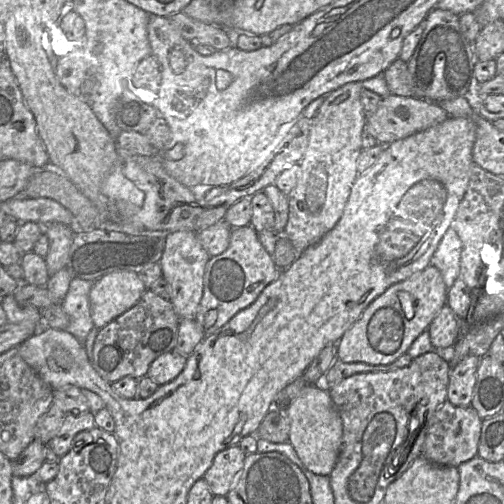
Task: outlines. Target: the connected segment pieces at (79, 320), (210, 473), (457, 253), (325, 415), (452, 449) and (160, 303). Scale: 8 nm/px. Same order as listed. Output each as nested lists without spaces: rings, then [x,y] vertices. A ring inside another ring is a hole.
[[[73,278],[60,305],[69,318],[66,328],[84,347],[85,340],[95,326],[90,312],[89,294],[95,281]]]
[[[233,446],[218,452],[203,478],[214,496],[227,496],[245,461],[246,454],[240,446]]]
[[[451,223],[450,228],[442,237],[431,258],[430,264],[440,270],[448,289],[461,274],[461,253],[463,246]]]
[[[323,383],[308,384],[290,403],[283,406],[289,422],[288,442],[293,446],[307,469],[318,475],[329,476],[341,450],[343,423],[329,388]]]
[[[446,400],[432,417],[420,457],[438,465],[453,467],[469,461],[478,455],[482,421],[472,406],[458,407]]]
[[[146,289],[132,308],[99,329],[92,350],[92,365],[109,383],[127,376],[139,380],[147,375],[150,364],[157,357],[174,349],[179,324],[180,317],[171,301],[160,297],[151,289]]]

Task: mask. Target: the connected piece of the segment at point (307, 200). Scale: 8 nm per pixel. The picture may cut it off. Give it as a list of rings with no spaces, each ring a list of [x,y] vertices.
[[[361,82],[348,83],[324,99],[307,128],[307,147],[300,161],[296,187],[290,192],[286,237],[298,253],[318,242],[341,218],[358,177],[357,159],[366,117],[361,103]]]

